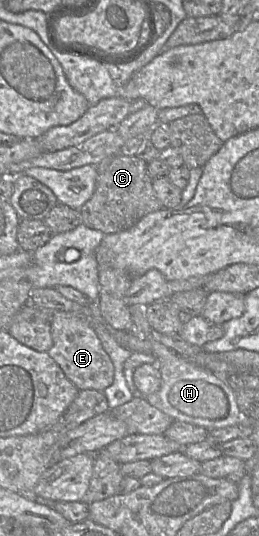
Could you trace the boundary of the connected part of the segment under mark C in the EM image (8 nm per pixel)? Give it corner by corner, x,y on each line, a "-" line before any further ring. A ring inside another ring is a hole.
120,153
101,169
94,194
81,207
80,215
84,225
110,234
130,228
144,215
161,208
153,189
153,179
147,172
147,162
137,155

